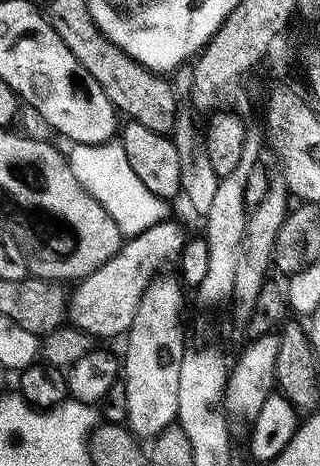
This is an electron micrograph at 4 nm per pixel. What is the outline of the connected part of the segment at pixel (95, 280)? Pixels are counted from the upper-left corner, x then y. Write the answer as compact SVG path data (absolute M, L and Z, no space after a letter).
M166 219L151 226L141 234L130 236L121 249L103 267L99 267L82 281L76 282L74 293L67 299L67 321L70 326L86 333L92 339L117 337L128 334L135 319L135 311L152 283L158 276L160 265L172 266L181 256L181 249L187 240L173 219Z

